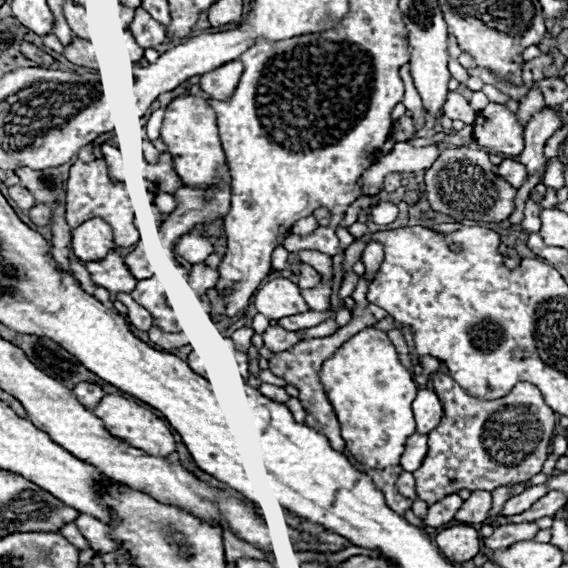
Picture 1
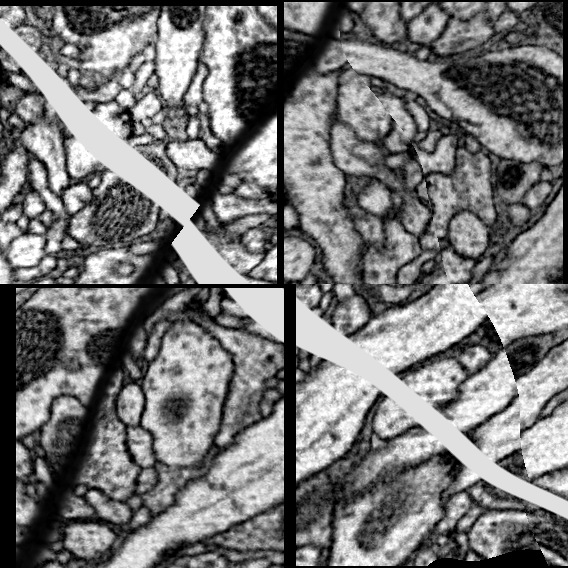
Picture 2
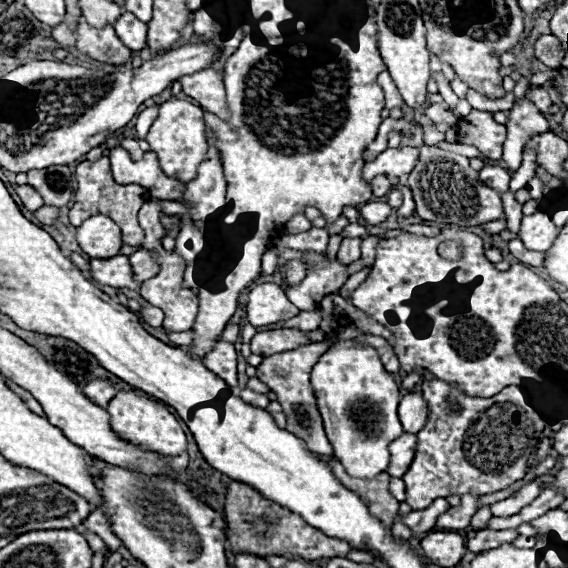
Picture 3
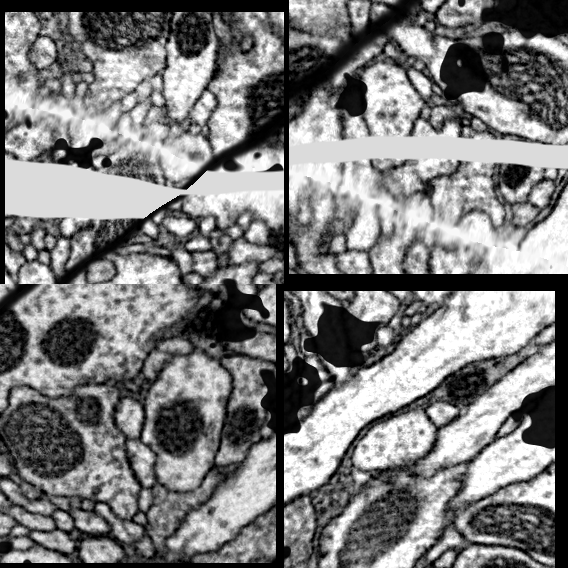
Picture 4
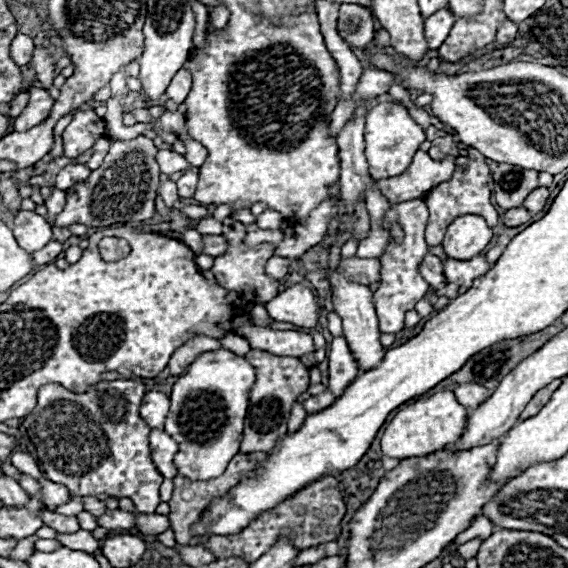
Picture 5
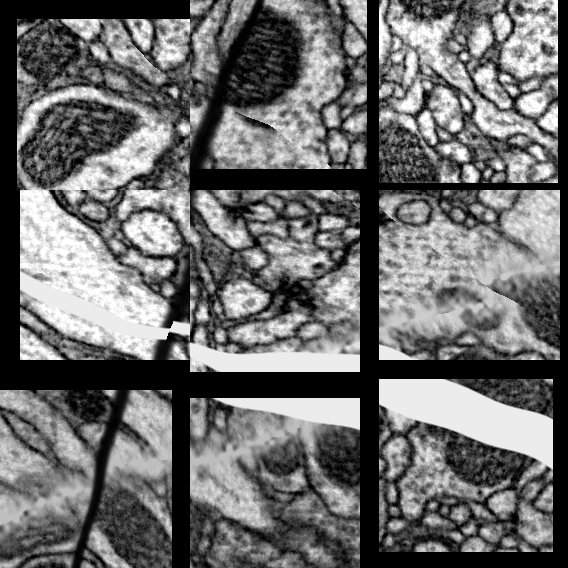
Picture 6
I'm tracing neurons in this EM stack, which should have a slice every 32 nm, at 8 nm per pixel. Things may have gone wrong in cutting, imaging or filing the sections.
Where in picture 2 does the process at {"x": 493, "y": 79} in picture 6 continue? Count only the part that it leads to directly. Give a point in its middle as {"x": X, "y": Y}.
{"x": 40, "y": 140}

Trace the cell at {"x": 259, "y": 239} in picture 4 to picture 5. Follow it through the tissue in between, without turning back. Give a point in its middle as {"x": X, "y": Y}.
{"x": 269, "y": 220}

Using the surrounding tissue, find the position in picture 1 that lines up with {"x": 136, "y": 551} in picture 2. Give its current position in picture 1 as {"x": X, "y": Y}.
{"x": 418, "y": 554}

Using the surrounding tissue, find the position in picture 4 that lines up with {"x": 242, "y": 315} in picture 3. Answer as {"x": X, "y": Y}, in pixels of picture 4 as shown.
{"x": 296, "y": 331}

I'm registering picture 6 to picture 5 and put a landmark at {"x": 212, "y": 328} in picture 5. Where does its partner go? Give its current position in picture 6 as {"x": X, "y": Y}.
{"x": 334, "y": 313}

